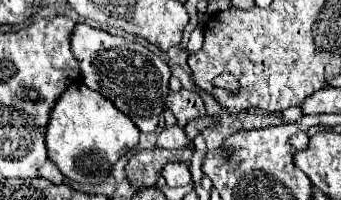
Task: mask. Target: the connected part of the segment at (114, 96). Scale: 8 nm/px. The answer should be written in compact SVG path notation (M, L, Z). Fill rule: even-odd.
M76 23L70 47L80 67L80 79L86 87L102 93L128 115L142 133L154 133L164 111L164 101L170 93L170 67L140 43L130 43L124 37L110 35L88 23Z

